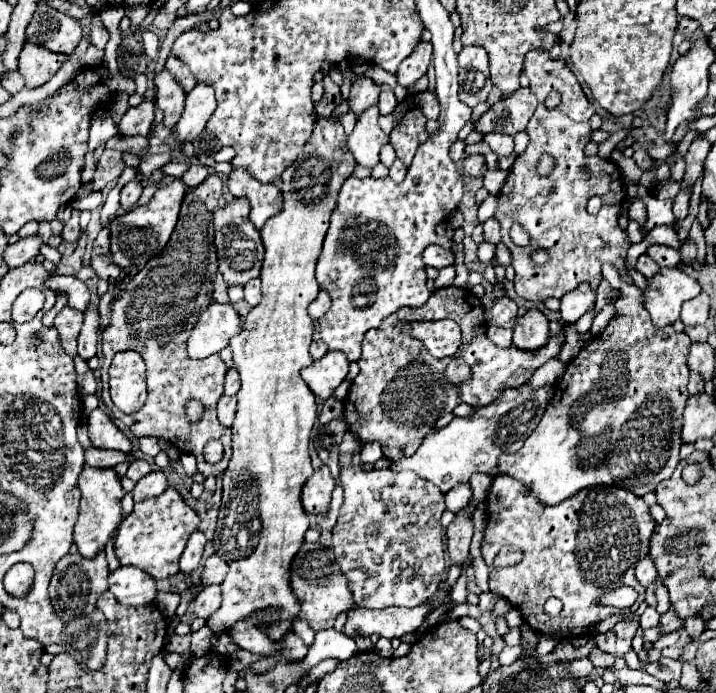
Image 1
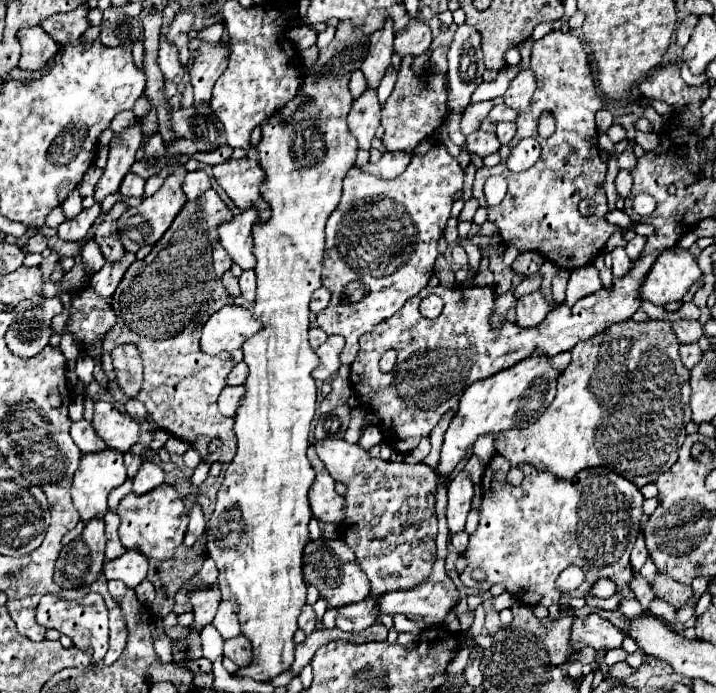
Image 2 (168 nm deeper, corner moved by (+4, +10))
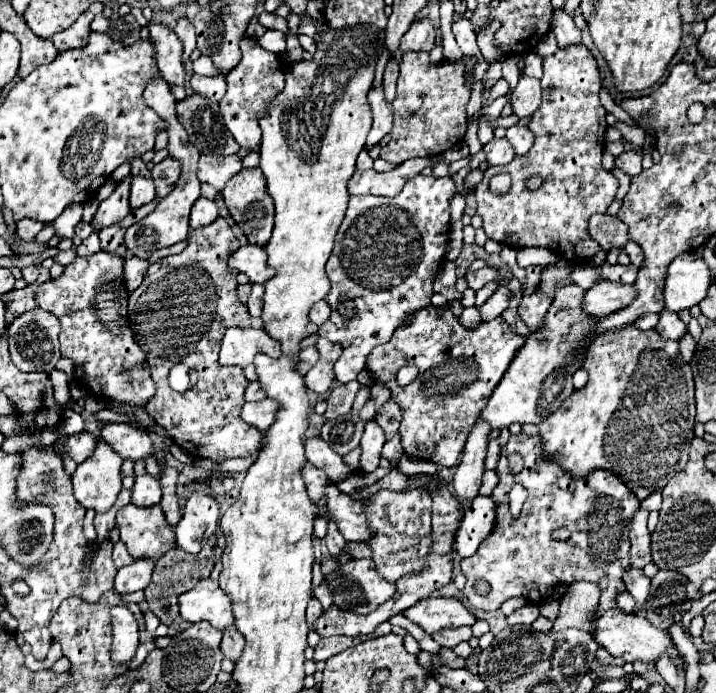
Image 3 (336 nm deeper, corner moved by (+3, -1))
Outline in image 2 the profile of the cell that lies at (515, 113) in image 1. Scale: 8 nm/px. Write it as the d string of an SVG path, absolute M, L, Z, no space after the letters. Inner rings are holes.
M526 68L512 80L510 88L504 94L504 104L516 112L526 110L530 106L530 98L534 90L536 90L536 76L530 68Z

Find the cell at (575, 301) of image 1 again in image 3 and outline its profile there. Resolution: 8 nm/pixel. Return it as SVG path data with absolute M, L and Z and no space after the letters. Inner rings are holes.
M599 281L591 285L583 295L583 311L589 315L607 315L617 307L623 307L633 297L635 287L615 281Z

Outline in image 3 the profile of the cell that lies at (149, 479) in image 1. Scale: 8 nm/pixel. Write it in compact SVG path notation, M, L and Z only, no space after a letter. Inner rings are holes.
M149 473L135 479L131 493L133 493L131 503L137 507L151 507L161 501L161 485L159 485L157 477L153 477Z

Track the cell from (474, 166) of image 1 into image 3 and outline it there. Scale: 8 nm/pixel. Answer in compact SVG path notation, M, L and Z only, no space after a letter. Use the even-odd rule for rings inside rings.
M505 139L489 141L487 145L483 145L483 153L487 155L487 163L493 167L507 165L515 157L515 151L509 147L509 143L505 143Z

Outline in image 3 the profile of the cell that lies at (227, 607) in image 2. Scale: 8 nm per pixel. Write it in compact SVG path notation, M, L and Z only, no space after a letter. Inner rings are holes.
M203 579L191 591L181 595L179 615L181 619L191 623L205 619L221 631L235 625L229 595L219 587L217 581L211 581L211 579Z

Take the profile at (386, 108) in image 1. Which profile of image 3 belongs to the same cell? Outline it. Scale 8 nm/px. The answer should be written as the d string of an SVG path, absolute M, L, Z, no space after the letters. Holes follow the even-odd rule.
M389 59L387 67L385 67L385 75L383 75L383 91L385 91L387 103L391 103L395 99L397 77L399 77L399 63L395 59Z

